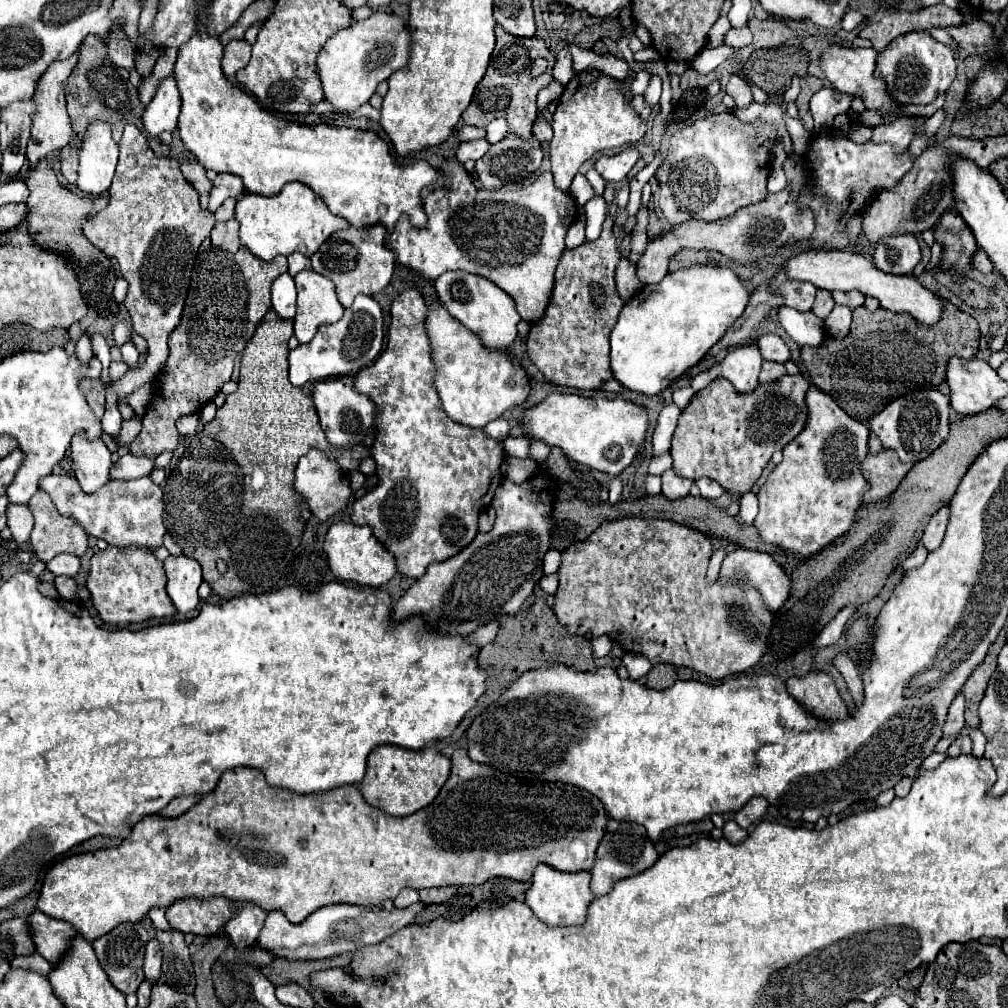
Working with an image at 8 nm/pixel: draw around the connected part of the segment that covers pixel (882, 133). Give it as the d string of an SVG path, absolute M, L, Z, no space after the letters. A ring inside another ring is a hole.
M910 116L910 118L898 118L896 122L892 124L880 124L874 128L874 134L872 134L872 140L874 142L892 142L894 150L898 154L902 154L904 150L908 150L912 138L914 138L914 124L916 120Z

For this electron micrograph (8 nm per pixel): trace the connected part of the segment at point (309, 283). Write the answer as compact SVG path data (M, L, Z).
M302 270L294 276L294 282L298 290L294 334L300 342L308 342L314 338L320 324L340 320L344 308L336 298L330 278L314 270Z

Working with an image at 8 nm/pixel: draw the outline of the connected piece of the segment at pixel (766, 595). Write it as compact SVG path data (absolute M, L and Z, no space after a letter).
M746 548L728 552L720 568L720 578L724 582L738 582L740 578L742 584L756 588L772 610L782 608L792 588L790 574L770 554Z

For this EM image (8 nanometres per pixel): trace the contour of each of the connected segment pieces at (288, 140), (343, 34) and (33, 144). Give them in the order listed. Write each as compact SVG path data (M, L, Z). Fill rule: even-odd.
M196 32L180 50L178 50L178 62L176 62L176 68L174 68L174 76L176 76L176 82L178 82L178 90L182 94L182 110L180 110L180 118L178 118L178 130L180 130L180 138L184 142L184 146L196 156L196 160L204 166L204 168L210 168L214 172L228 172L228 174L234 174L234 176L240 176L242 182L244 182L244 188L252 194L260 194L260 196L274 196L282 190L282 186L286 182L292 182L292 180L298 180L306 186L310 186L318 196L324 198L324 202L328 204L330 212L336 212L338 216L344 216L348 220L348 224L356 226L356 228L366 228L366 226L374 226L374 224L384 224L388 232L394 230L394 224L398 222L398 218L402 214L408 214L410 222L414 226L422 226L426 224L426 214L422 210L422 196L420 192L424 188L436 188L436 186L442 186L444 182L444 176L432 168L428 162L424 160L416 160L416 164L410 164L410 166L404 166L404 164L398 164L396 160L392 160L390 156L390 150L388 150L388 144L378 138L374 132L370 130L354 130L354 128L334 128L334 126L328 126L328 124L316 124L316 126L304 126L304 124L296 124L296 122L288 122L288 120L282 120L282 118L276 117L270 111L262 108L257 100L244 94L240 88L236 88L234 84L230 84L226 80L226 76L222 76L222 70L220 70L220 60L222 60L222 52L224 52L224 46L220 46L220 40L216 36L206 36L206 32Z
M374 12L372 16L354 22L352 26L338 30L318 52L318 78L322 82L324 100L330 102L340 114L350 114L370 100L376 86L388 80L396 70L400 70L410 58L410 34L404 24L394 14Z
M78 54L66 58L66 60L58 60L52 62L48 66L48 70L44 72L44 76L38 82L36 88L36 114L34 114L34 122L32 122L32 136L28 140L28 150L26 150L26 158L30 162L30 170L34 170L34 166L46 158L50 152L64 148L70 138L72 138L72 124L70 124L70 116L66 112L66 96L64 96L64 88L62 84L68 80L70 72L74 70L74 64L78 62Z

